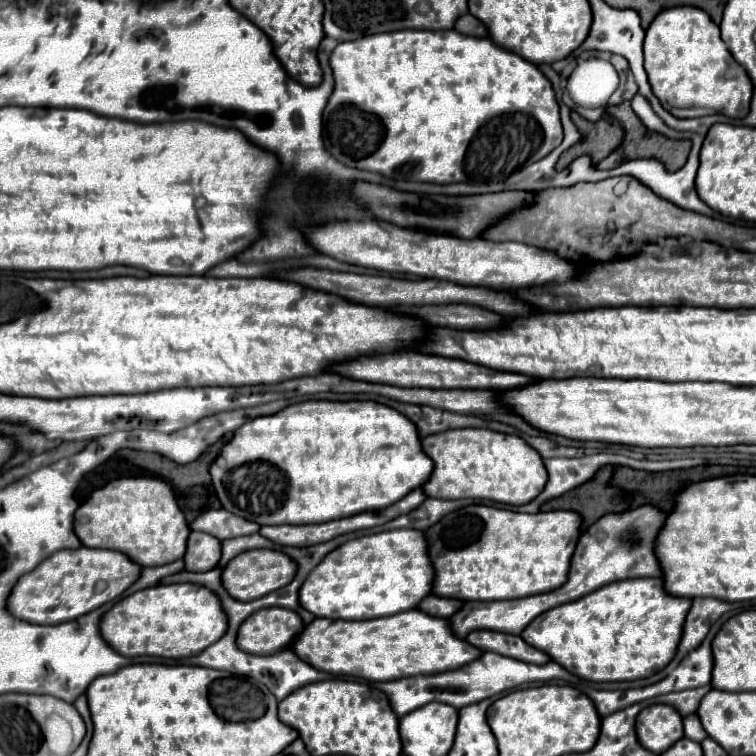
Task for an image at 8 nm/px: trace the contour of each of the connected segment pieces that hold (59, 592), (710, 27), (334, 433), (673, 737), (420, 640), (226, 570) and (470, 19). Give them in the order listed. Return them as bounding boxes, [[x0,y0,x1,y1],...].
[[7,547,139,625],[645,7,753,119],[209,401,433,525],[635,705,683,755],[291,609,481,681],[223,549,297,601],[455,15,487,37]]

